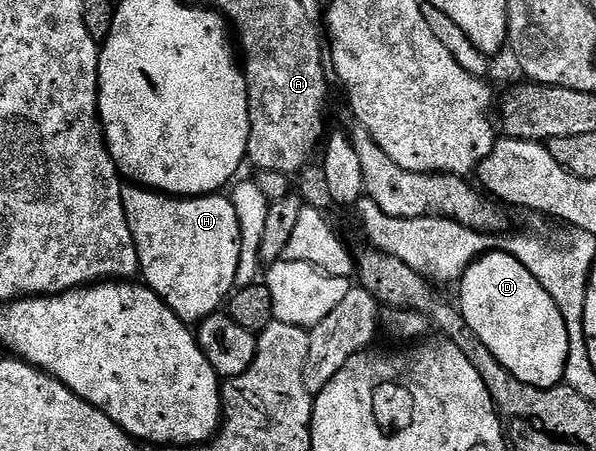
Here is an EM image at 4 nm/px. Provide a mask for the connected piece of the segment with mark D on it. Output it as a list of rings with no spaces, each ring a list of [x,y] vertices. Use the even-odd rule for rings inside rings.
[[[495,250],[487,252],[474,260],[466,271],[462,273],[461,280],[457,281],[458,300],[456,307],[461,312],[464,322],[472,326],[476,338],[488,346],[488,350],[520,382],[537,388],[556,388],[566,379],[566,363],[568,362],[568,326],[564,326],[564,314],[552,302],[548,290],[532,278],[532,274],[516,258],[507,252]]]

